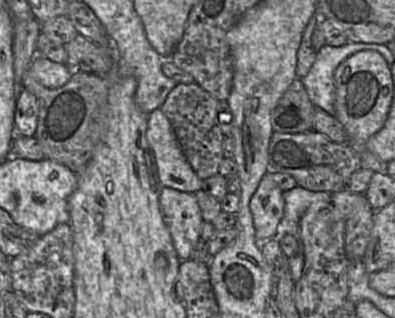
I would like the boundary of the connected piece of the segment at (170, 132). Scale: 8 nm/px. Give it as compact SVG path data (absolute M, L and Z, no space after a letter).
M160 108L148 115L146 138L154 154L162 186L192 194L202 188L203 180L187 161L170 121Z

